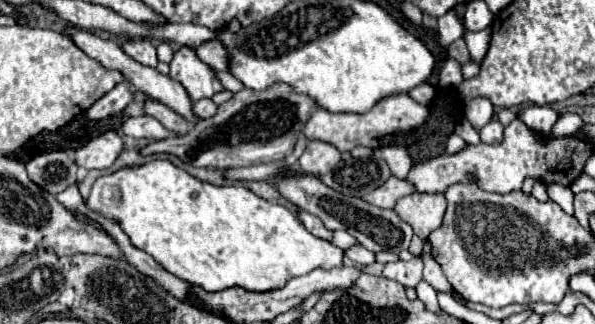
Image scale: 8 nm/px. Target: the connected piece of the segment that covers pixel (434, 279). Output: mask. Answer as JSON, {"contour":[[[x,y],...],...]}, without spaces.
{"contour":[[[425,242],[425,246],[423,246],[423,262],[425,262],[423,280],[425,280],[425,282],[429,282],[437,292],[445,292],[445,294],[453,296],[457,302],[461,302],[461,304],[463,304],[463,298],[459,298],[459,296],[453,292],[451,284],[449,284],[449,282],[447,282],[447,278],[443,276],[443,270],[441,270],[441,268],[439,268],[439,264],[433,260],[433,256],[431,256],[431,248],[427,248],[427,242]]]}

